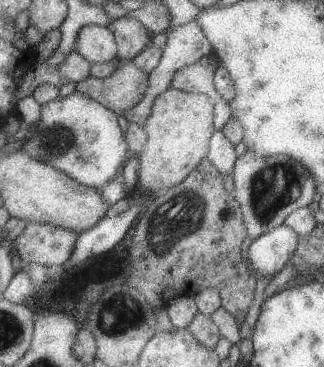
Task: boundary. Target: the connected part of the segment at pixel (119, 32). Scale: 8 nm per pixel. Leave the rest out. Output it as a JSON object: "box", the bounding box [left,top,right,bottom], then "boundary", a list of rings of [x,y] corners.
{"box":[106,18,151,61],"boundary":[[[117,18],[106,27],[115,40],[118,61],[131,61],[151,43],[151,34],[133,18]]]}

